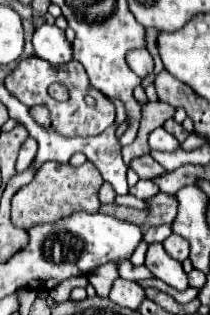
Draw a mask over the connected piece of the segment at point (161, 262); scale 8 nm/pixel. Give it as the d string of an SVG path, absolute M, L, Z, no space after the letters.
M153 243L147 249L147 257L145 257L145 267L161 281L165 281L167 285L175 287L177 291L185 291L189 287L187 283L187 273L183 271L181 263L173 261L161 243Z

